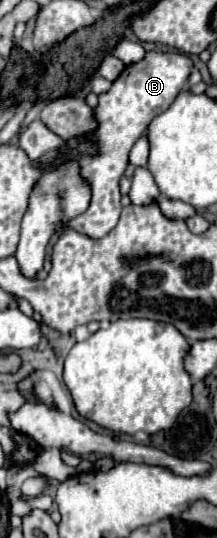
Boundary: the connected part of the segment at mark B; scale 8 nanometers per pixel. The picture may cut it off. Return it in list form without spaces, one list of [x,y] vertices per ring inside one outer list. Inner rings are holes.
[[[149,51],[143,61],[125,67],[119,79],[113,83],[109,93],[99,95],[99,105],[95,109],[95,119],[99,123],[95,131],[95,141],[99,147],[97,157],[77,157],[81,163],[81,173],[93,185],[93,197],[89,209],[71,219],[69,227],[89,237],[103,237],[107,235],[119,221],[121,213],[121,193],[119,193],[119,179],[129,163],[129,149],[133,143],[145,133],[147,125],[167,111],[167,107],[175,101],[175,97],[187,89],[187,79],[191,75],[193,63],[185,53],[155,53]]]

